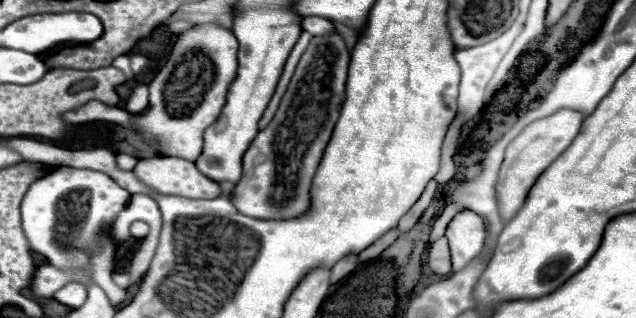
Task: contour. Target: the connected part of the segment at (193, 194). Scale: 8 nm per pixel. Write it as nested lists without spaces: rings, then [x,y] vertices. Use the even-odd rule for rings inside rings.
[[[146,158],[140,160],[132,172],[150,190],[164,196],[172,194],[186,198],[216,198],[222,192],[220,184],[208,180],[192,162],[182,158]]]

